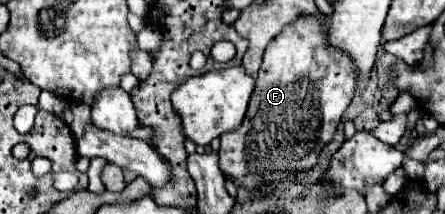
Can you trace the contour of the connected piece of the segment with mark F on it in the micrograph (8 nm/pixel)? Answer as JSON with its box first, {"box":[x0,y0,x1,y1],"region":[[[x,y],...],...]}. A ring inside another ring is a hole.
{"box":[220,17,354,189],"region":[[[316,17],[296,19],[296,23],[284,27],[282,35],[278,35],[278,39],[266,47],[242,125],[220,137],[220,169],[246,189],[258,189],[262,183],[280,181],[288,175],[308,171],[316,163],[322,147],[332,141],[342,113],[354,97],[354,91],[354,63],[350,63],[350,55],[342,55],[342,51],[330,51],[330,47],[326,47],[326,25]]]}

